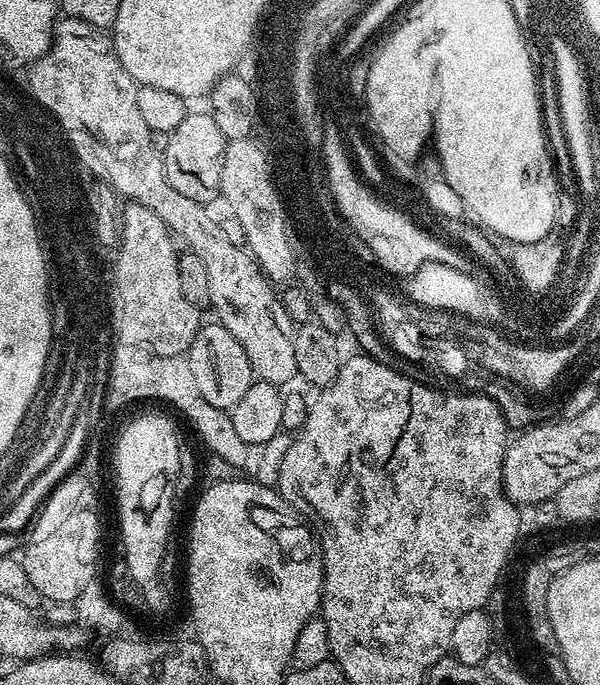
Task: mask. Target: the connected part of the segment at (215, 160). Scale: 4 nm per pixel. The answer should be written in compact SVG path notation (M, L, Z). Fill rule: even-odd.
M204 110L189 111L182 122L178 122L176 129L167 133L166 140L168 145L163 145L162 155L170 186L174 186L178 194L186 194L186 198L194 198L199 204L208 204L212 199L217 199L220 196L226 137L218 130L214 118Z

